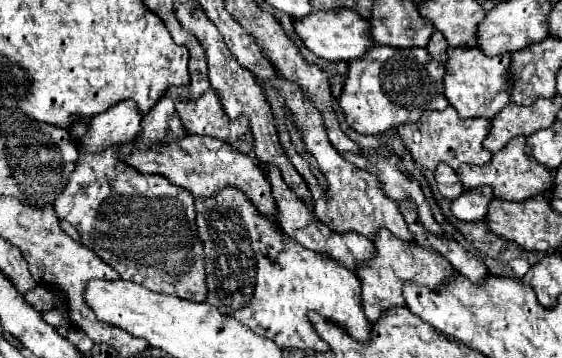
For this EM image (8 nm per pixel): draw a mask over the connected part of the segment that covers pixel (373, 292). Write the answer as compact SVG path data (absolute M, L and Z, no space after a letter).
M388 230L378 232L374 246L378 252L376 258L370 260L366 266L358 266L358 272L356 272L356 276L362 282L364 314L372 324L376 324L376 320L384 314L384 310L400 308L400 306L406 308L406 300L402 296L402 288L406 282L424 284L430 290L434 290L456 278L456 270L452 270L448 260L444 260L440 254L416 244L404 244L402 240L392 236Z

